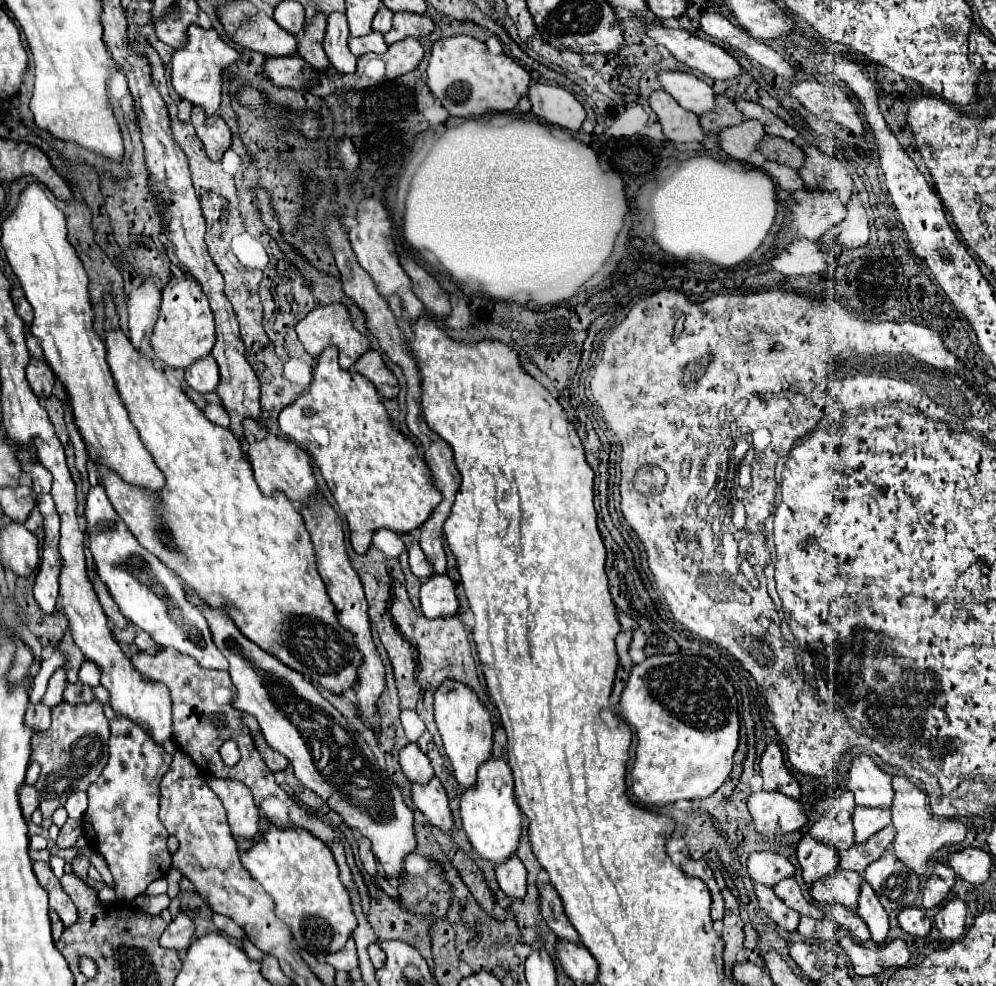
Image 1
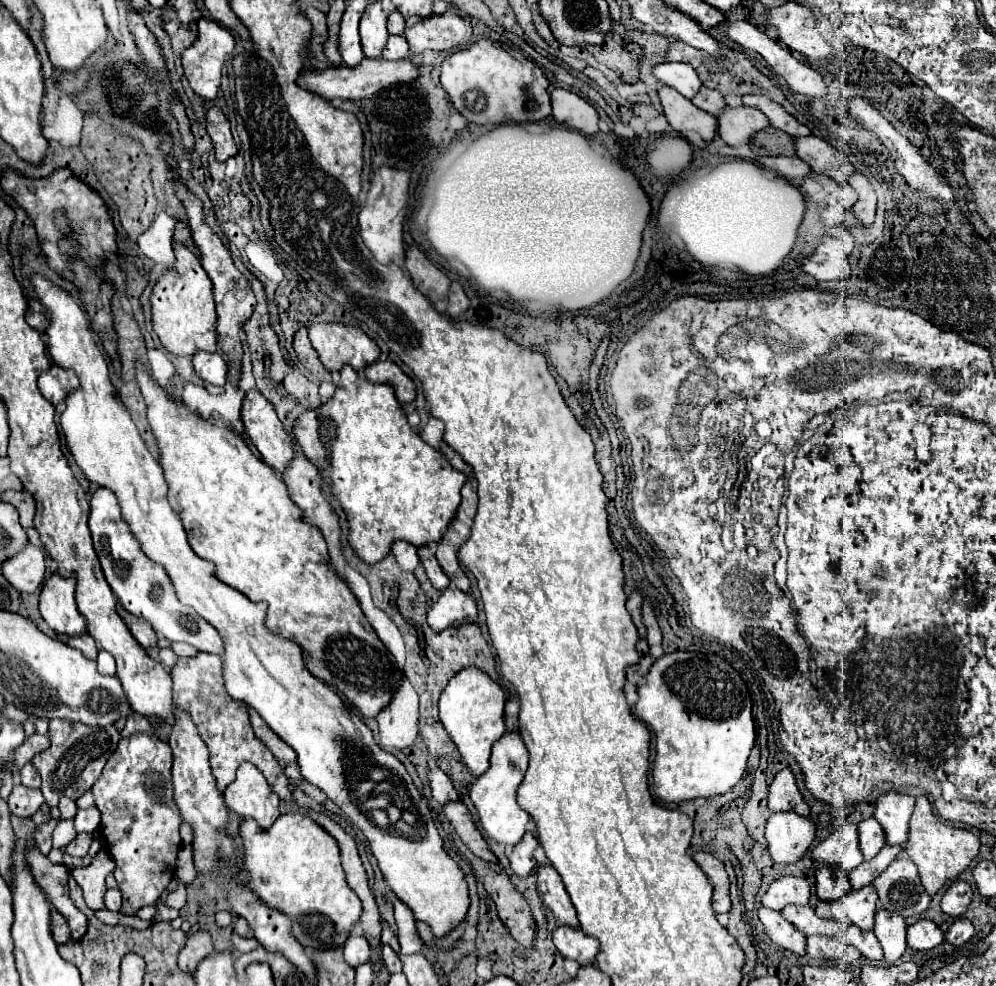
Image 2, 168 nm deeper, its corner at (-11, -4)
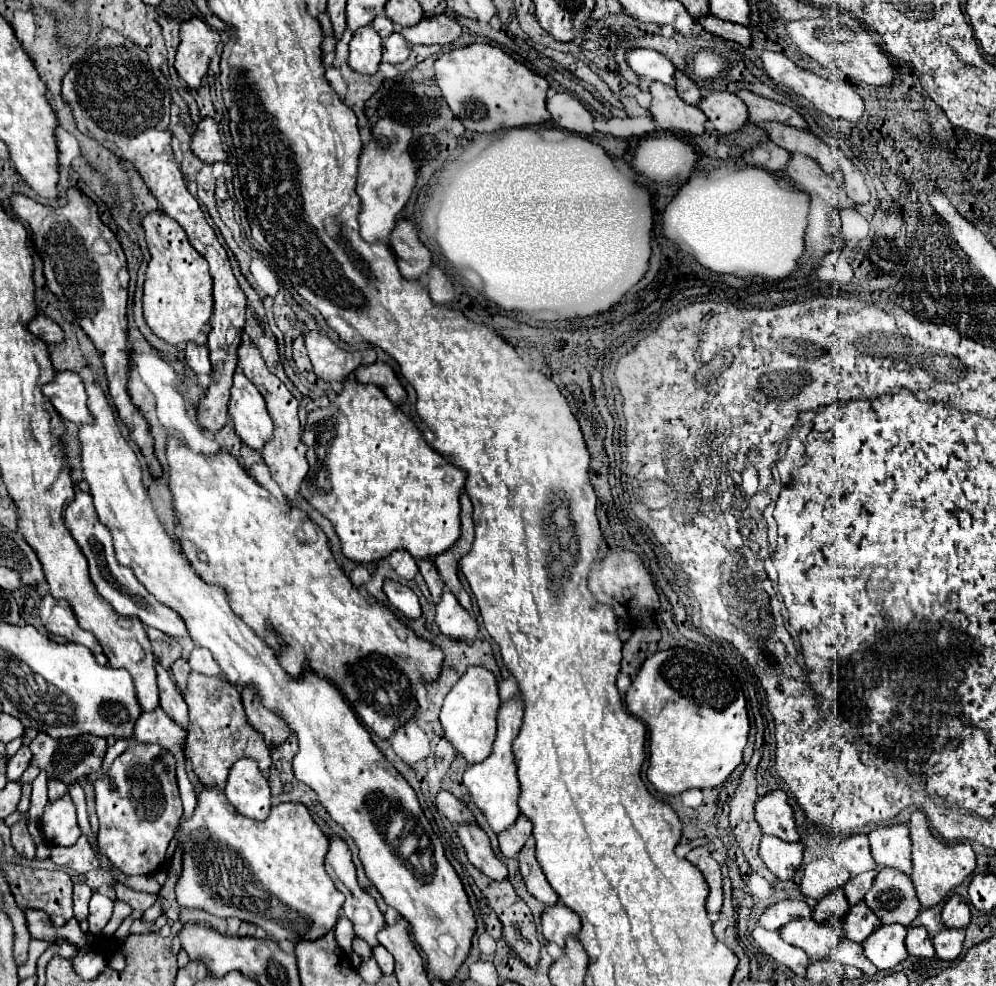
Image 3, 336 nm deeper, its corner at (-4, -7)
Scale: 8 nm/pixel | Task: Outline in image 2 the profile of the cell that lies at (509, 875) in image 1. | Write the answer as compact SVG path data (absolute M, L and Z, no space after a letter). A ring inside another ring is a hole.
M526 832L526 836L522 838L520 846L512 848L508 860L510 860L510 868L518 878L528 878L532 874L532 870L536 868L536 860L534 860L534 850L536 850L538 842L536 838Z

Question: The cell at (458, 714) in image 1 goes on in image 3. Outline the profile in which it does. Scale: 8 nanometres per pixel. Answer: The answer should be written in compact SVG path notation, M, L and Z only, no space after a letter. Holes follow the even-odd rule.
M469 667L467 673L455 683L455 687L447 693L441 707L441 725L445 729L445 737L453 743L453 747L467 759L467 763L481 763L493 747L495 741L495 717L501 705L495 677L485 667Z

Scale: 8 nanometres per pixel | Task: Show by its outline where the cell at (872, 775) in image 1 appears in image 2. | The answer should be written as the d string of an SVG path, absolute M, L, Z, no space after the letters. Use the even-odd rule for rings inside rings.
M886 790L876 798L874 816L880 820L886 832L886 844L906 844L908 840L908 820L914 810L914 796Z

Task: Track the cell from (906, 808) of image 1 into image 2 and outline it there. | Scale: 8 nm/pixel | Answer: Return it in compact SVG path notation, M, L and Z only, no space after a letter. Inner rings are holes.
M926 794L916 798L916 806L910 818L910 834L906 842L906 854L916 864L922 884L930 896L934 896L948 880L954 880L960 872L968 868L968 864L978 856L980 840L976 834L964 828L954 828L938 820L932 812L932 804Z

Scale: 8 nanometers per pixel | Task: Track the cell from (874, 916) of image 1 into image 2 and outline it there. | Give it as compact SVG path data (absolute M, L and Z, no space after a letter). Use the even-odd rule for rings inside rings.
M888 910L876 912L874 934L884 950L884 960L894 964L906 950L906 922L900 916L892 916Z

